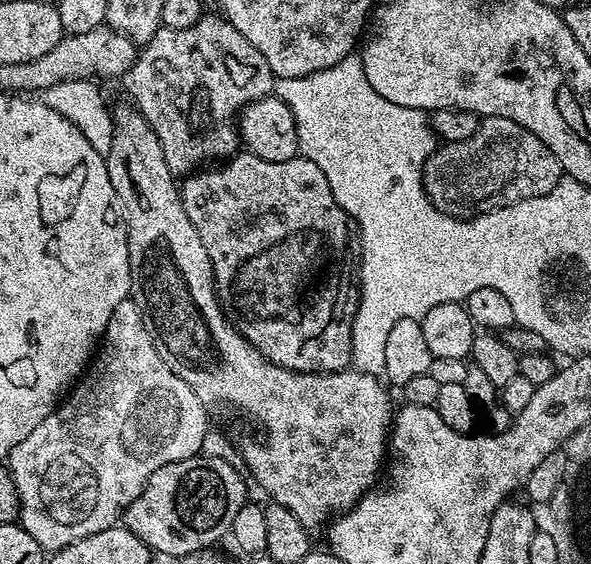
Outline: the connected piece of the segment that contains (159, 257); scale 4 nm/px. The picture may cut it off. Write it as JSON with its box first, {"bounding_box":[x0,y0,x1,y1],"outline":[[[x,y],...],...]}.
{"bounding_box":[105,102,395,529],"outline":[[[128,102],[125,103],[112,108],[113,136],[111,137],[111,149],[105,155],[105,164],[107,165],[107,177],[111,181],[111,185],[115,185],[117,199],[121,203],[122,211],[127,216],[125,224],[127,225],[127,249],[129,250],[129,289],[135,305],[139,305],[143,325],[147,325],[147,333],[151,333],[151,341],[155,345],[159,357],[163,357],[163,361],[167,361],[167,369],[171,369],[171,373],[175,373],[183,381],[187,381],[187,385],[191,385],[195,397],[199,397],[199,401],[204,403],[206,408],[226,407],[227,410],[234,411],[237,415],[246,415],[251,422],[261,426],[261,435],[249,435],[245,440],[240,440],[239,446],[243,461],[249,466],[251,473],[255,473],[255,478],[267,488],[272,502],[291,509],[291,513],[295,513],[295,517],[299,517],[299,521],[303,521],[306,527],[316,529],[321,522],[324,524],[330,518],[329,511],[344,513],[355,506],[369,492],[370,487],[378,482],[379,476],[382,474],[395,418],[395,406],[393,407],[388,393],[385,392],[386,384],[376,374],[356,369],[292,371],[286,367],[275,365],[270,359],[263,357],[263,353],[259,353],[256,347],[252,347],[246,341],[245,336],[234,326],[230,316],[223,310],[222,300],[219,298],[213,282],[213,266],[207,257],[207,249],[203,245],[203,241],[199,241],[199,233],[195,233],[195,225],[191,225],[191,217],[187,217],[187,213],[183,209],[178,180],[171,173],[171,169],[167,169],[167,161],[163,157],[163,145],[159,145],[159,137],[155,137],[155,129],[151,129],[151,125],[147,125],[147,121],[138,113],[136,106],[130,105]]]}

